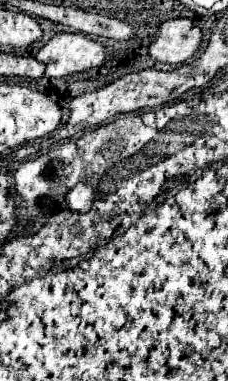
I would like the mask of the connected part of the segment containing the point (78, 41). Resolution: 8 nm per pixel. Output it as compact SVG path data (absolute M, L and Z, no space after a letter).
M59 33L39 49L37 61L47 65L45 77L61 79L105 65L111 55L105 47L81 33Z

